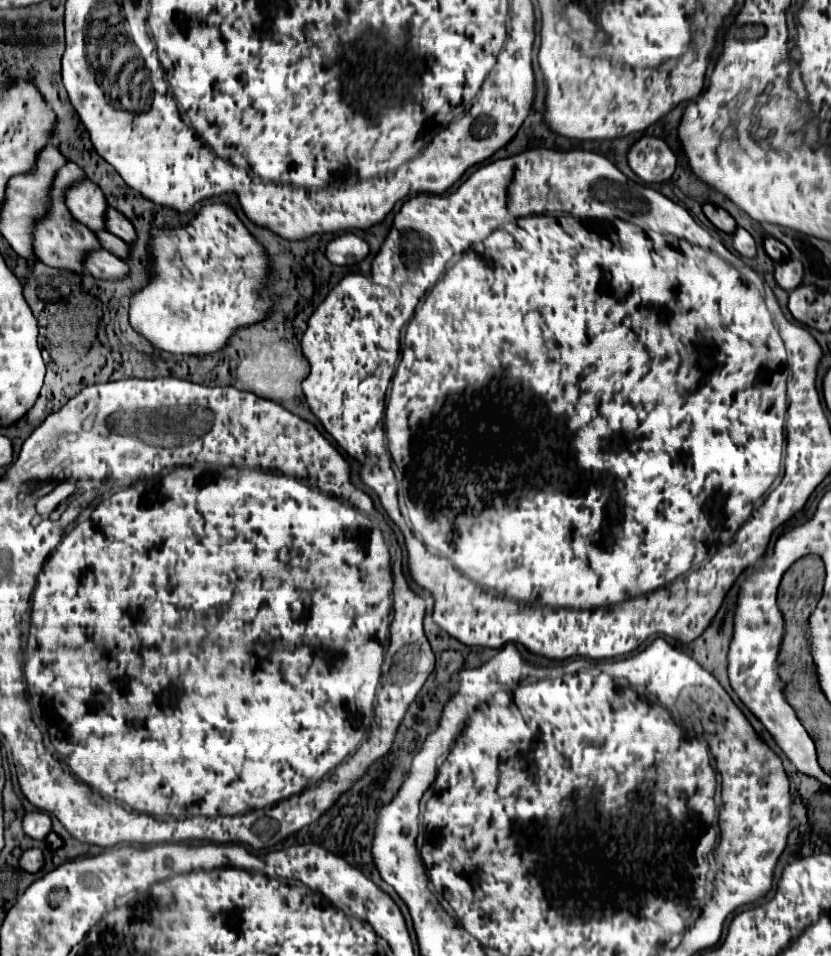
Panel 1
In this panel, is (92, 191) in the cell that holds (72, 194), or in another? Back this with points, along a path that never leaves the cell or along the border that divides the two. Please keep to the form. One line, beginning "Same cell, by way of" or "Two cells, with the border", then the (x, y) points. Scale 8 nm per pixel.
Same cell, by way of (82, 193)

